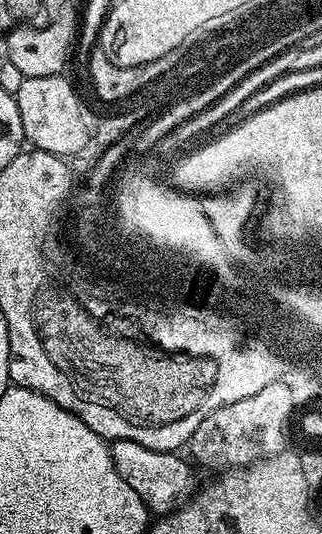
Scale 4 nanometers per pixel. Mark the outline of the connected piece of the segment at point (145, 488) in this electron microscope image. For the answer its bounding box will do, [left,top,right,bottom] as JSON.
[110,439,196,515]

